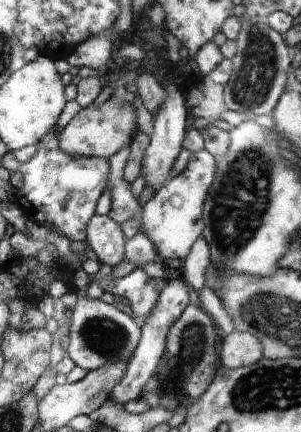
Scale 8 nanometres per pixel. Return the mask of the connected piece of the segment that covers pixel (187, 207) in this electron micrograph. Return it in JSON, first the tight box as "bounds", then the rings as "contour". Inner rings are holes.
{"bounds":[141,148,215,264],"contour":[[[203,148],[189,152],[185,168],[175,178],[161,184],[155,194],[143,204],[141,218],[143,228],[147,232],[147,240],[155,244],[167,264],[173,264],[177,258],[187,258],[193,240],[201,236],[205,228],[203,198],[209,194],[209,184],[213,184],[213,164],[215,158],[209,156]]]}

